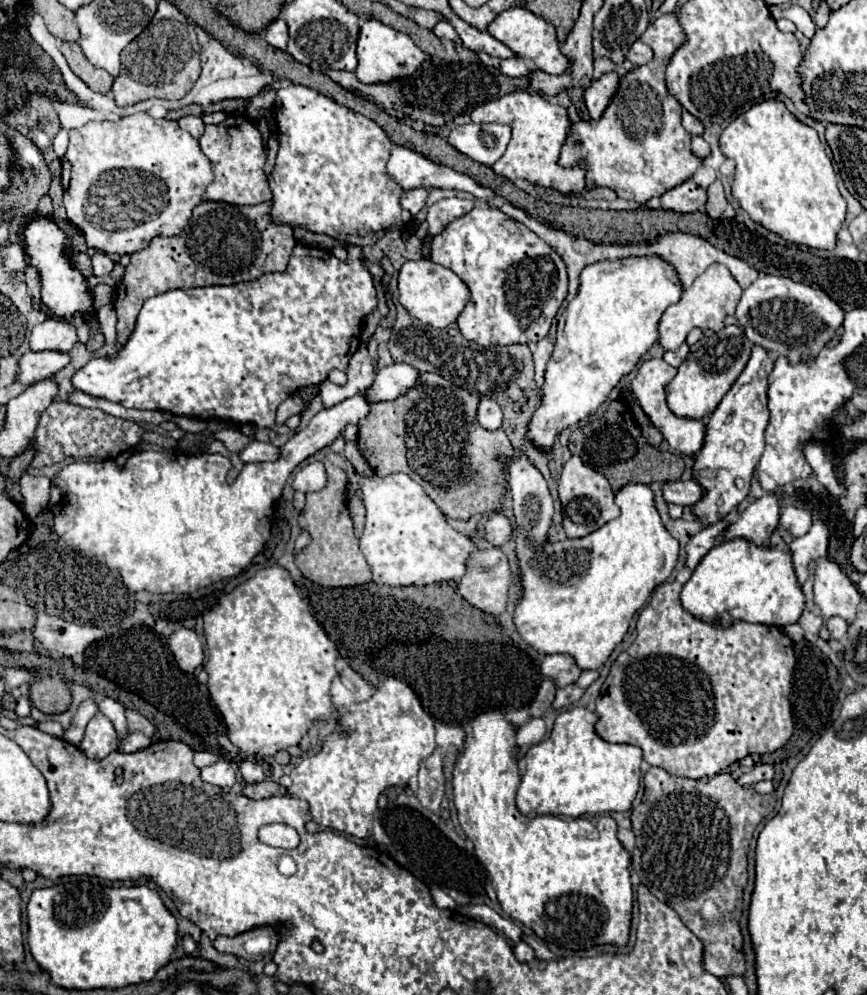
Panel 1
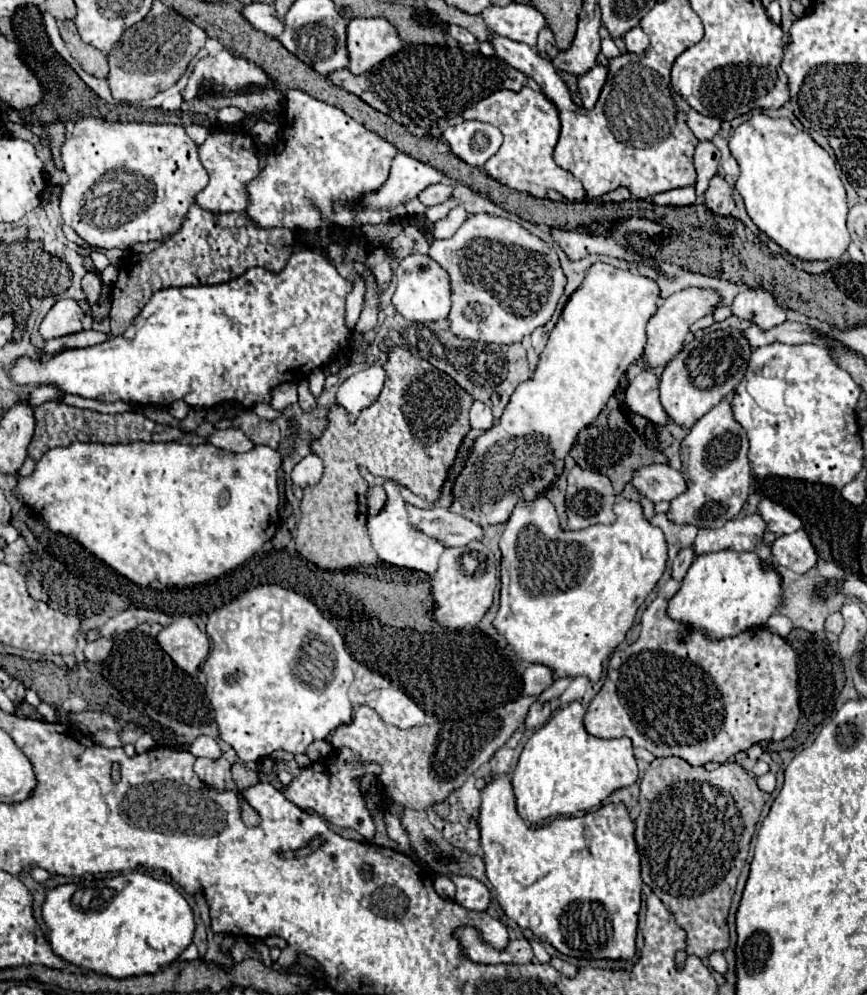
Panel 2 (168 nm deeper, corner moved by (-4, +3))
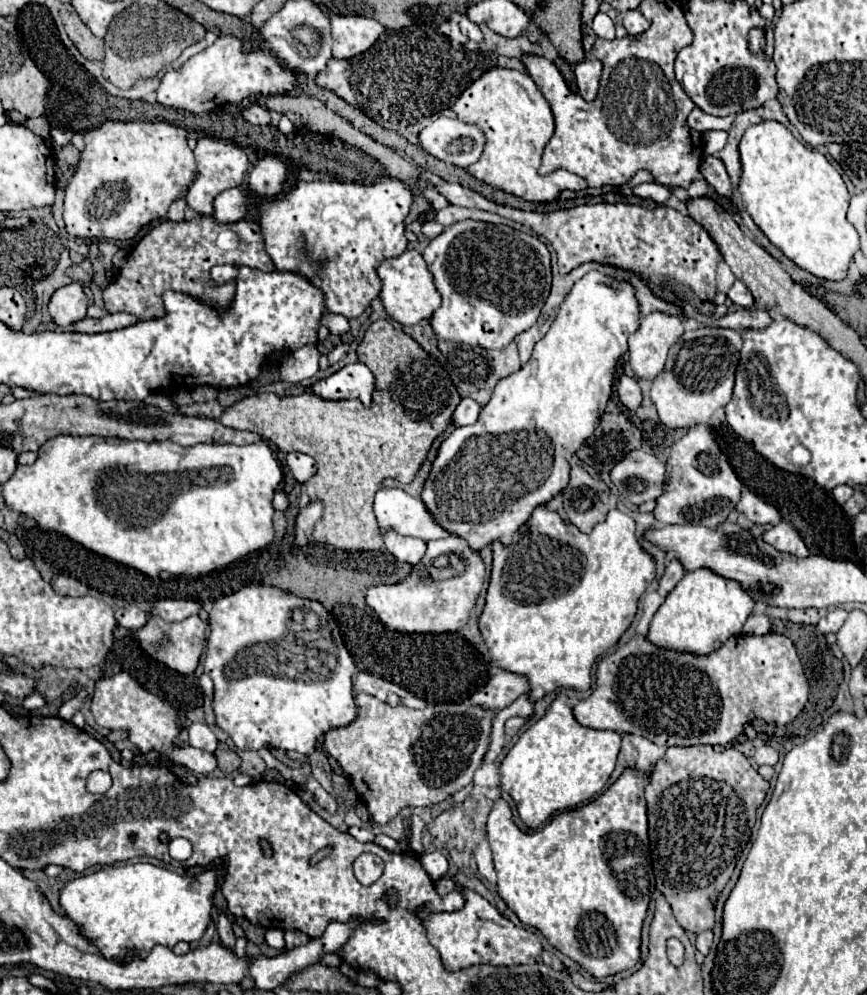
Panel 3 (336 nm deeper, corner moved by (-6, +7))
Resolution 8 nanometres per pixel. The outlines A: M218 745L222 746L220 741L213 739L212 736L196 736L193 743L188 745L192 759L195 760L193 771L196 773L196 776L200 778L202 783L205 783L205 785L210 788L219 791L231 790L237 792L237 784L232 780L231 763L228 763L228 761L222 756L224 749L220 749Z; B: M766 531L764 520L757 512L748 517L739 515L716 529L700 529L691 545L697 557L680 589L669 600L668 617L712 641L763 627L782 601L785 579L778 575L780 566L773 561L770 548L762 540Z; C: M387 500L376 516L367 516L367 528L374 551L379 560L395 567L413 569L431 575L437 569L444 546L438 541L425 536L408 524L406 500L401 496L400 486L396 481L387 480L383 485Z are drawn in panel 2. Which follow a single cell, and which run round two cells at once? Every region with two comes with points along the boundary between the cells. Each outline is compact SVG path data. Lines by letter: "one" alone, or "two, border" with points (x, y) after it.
A: two, border (221, 756), (217, 758), (197, 756), (194, 759)
B: two, border (697, 556), (727, 548), (750, 551), (756, 554), (766, 569), (779, 571)
C: one

